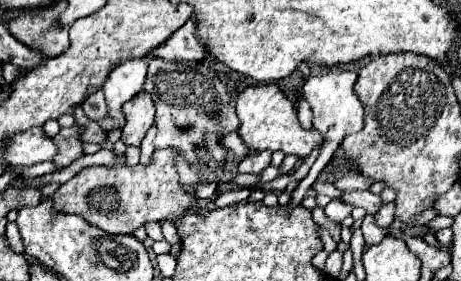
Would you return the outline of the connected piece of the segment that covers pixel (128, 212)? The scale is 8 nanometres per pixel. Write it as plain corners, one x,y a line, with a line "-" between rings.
154,151
154,161
148,167
86,167
68,183
60,185
50,199
56,211
76,213
110,235
134,233
148,221
178,219
196,207
196,199
178,183
178,173
172,165
176,155
178,151

